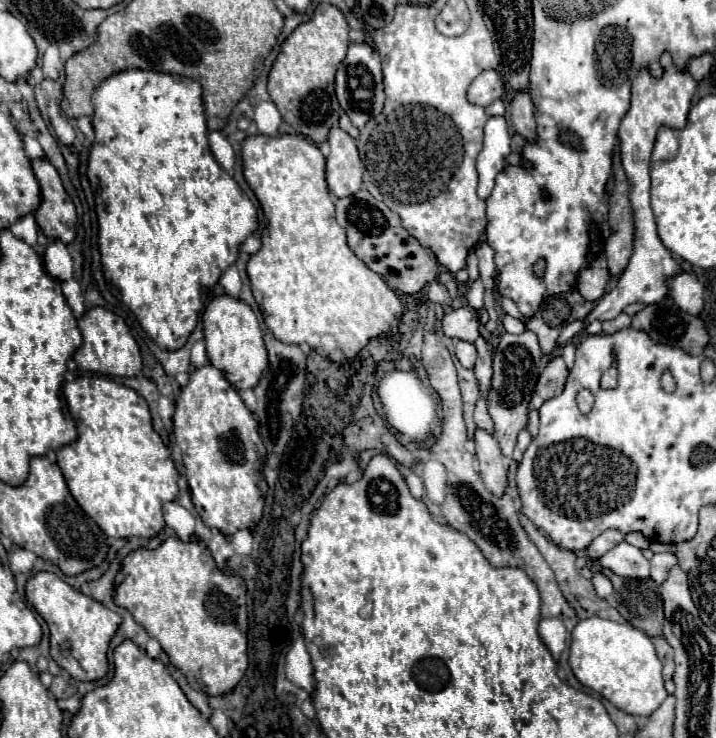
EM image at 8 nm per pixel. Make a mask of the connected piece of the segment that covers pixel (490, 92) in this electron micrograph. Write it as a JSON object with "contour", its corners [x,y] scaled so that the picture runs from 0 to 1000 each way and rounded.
{"contour":[[[694,96],[672,99],[655,118],[655,137],[672,145],[680,145],[686,137],[703,131],[705,115]]]}

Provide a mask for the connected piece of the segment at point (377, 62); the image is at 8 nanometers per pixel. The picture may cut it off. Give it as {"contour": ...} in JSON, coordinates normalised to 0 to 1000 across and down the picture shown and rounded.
{"contour":[[[490,58],[485,77],[476,83],[468,104],[468,126],[473,134],[476,148],[485,153],[490,167],[499,175],[507,175],[510,167],[521,159],[527,159],[535,148],[538,126],[535,126],[535,96],[532,96],[532,80],[527,66],[515,64],[513,58]]]}

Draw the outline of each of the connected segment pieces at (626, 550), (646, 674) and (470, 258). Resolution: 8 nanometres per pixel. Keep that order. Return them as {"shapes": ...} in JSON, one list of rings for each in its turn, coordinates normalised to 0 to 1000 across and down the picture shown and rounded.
{"shapes":[[[[878,736],[862,738],[851,749],[845,749],[837,760],[842,768],[853,771],[867,782],[884,782],[884,785],[906,782],[906,760],[898,755],[895,744]]],[[[823,836],[803,847],[797,858],[795,901],[820,934],[828,934],[859,958],[881,969],[906,972],[932,944],[926,931],[926,896],[918,890],[909,866],[884,847]]],[[[661,337],[655,340],[655,346],[652,347],[651,364],[655,371],[655,382],[662,382],[669,377],[670,371],[669,371],[669,362],[668,362],[668,351]]]]}

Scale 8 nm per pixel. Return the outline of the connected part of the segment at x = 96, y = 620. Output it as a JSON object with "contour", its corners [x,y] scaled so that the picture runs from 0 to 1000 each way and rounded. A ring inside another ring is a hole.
{"contour":[[[52,776],[38,787],[35,806],[41,820],[66,841],[71,855],[71,890],[108,923],[135,923],[152,909],[152,869],[169,847],[169,836],[147,820],[105,801],[77,776]]]}

